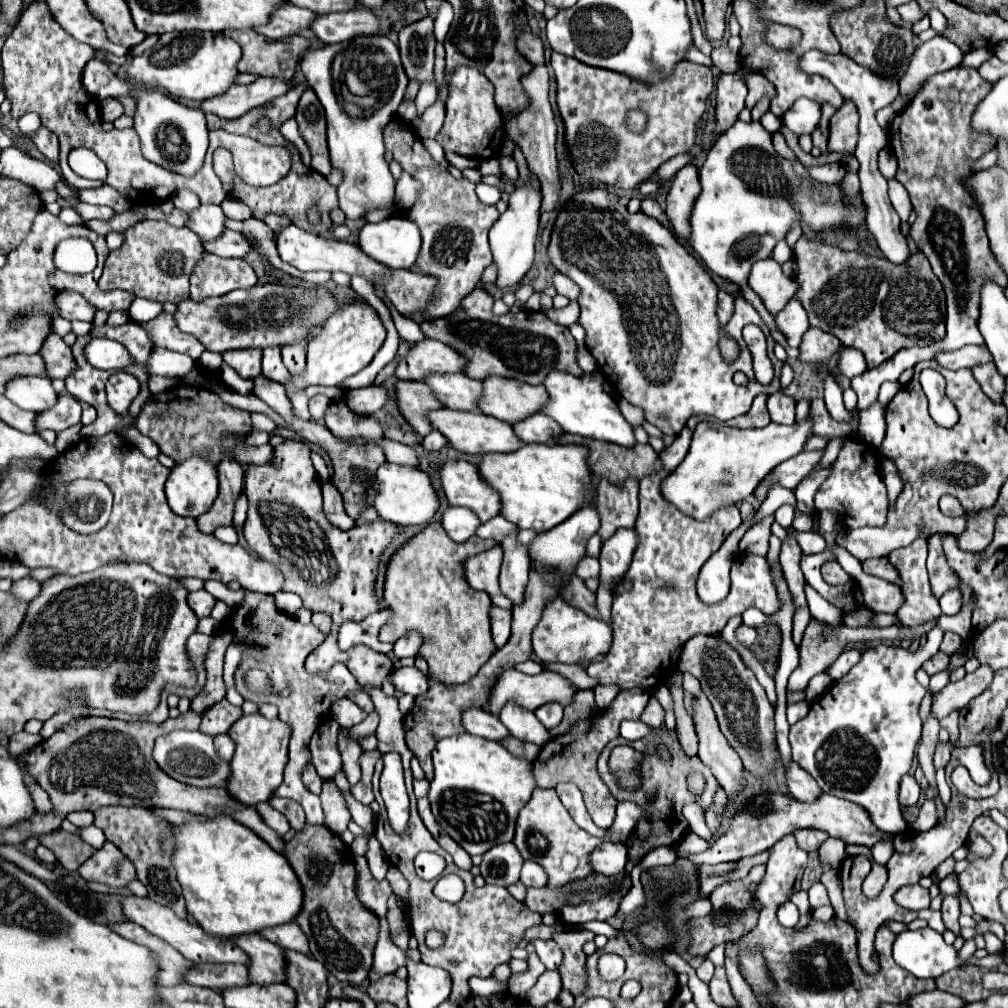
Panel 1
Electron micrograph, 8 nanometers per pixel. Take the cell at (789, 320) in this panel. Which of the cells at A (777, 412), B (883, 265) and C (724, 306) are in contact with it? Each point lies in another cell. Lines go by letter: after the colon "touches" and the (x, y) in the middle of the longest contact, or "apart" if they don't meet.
A: apart
B: touches (805, 310)
C: apart

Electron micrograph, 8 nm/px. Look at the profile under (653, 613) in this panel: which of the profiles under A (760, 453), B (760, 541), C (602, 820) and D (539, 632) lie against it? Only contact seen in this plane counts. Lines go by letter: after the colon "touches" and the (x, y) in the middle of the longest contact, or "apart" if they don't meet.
A: touches (673, 503)
B: touches (752, 553)
C: touches (636, 687)
D: touches (612, 637)

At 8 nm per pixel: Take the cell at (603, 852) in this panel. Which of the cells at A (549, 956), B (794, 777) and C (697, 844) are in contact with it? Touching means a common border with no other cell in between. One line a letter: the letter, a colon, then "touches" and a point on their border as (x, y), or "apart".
A: apart
B: apart
C: apart

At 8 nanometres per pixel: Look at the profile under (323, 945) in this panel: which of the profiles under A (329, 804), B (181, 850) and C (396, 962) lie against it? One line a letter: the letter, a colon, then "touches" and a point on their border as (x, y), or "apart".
A: touches (331, 830)
B: touches (298, 882)
C: touches (374, 947)

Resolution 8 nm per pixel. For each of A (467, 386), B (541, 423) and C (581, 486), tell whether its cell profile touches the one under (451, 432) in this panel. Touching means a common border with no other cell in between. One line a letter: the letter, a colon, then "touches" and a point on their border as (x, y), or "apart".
A: touches (460, 410)
B: touches (517, 435)
C: touches (502, 452)

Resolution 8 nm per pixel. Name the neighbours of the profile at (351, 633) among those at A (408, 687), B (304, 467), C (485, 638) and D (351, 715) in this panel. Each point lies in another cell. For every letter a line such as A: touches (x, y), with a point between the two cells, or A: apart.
A: apart
B: touches (359, 644)
C: touches (384, 625)
D: apart

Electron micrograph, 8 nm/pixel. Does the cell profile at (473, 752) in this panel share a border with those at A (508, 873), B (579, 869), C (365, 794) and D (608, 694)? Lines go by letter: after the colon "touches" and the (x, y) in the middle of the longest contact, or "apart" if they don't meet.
A: touches (496, 844)
B: touches (519, 812)
C: apart
D: apart

